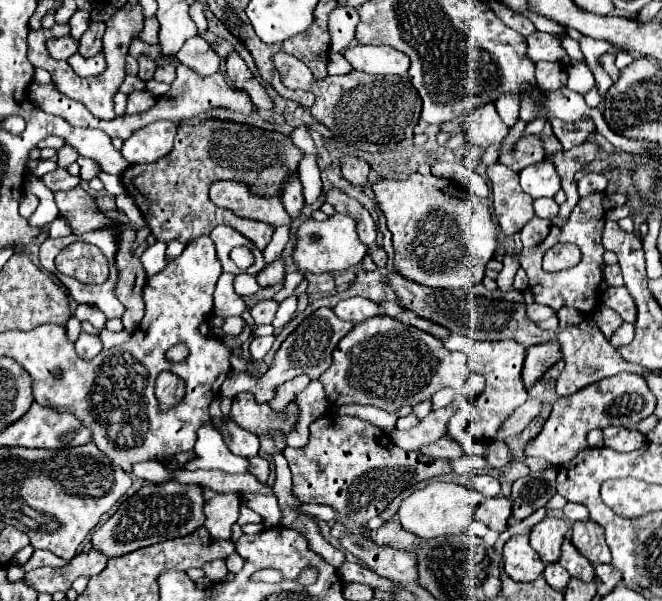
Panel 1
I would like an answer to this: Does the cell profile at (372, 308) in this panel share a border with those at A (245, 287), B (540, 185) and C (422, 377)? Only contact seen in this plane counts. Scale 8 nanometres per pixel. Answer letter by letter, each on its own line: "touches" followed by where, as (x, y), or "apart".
A: apart
B: apart
C: touches (368, 318)

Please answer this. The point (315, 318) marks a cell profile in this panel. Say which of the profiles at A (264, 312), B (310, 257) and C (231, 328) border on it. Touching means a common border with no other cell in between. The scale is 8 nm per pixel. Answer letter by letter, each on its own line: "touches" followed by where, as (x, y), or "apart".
A: apart
B: apart
C: apart

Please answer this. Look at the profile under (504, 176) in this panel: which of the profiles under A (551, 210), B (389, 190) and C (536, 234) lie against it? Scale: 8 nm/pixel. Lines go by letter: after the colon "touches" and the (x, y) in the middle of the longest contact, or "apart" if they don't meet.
A: touches (533, 208)
B: touches (492, 215)
C: touches (526, 223)

